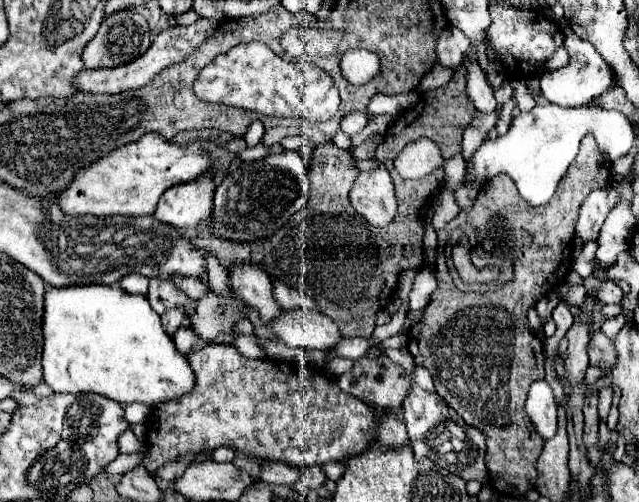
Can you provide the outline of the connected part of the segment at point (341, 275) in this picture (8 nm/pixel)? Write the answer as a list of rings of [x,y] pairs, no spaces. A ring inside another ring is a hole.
[[[326,142],[312,154],[308,168],[310,198],[306,208],[298,212],[302,214],[300,220],[290,222],[266,240],[250,244],[238,244],[218,236],[190,236],[190,240],[202,252],[214,252],[226,268],[236,260],[256,262],[270,276],[280,278],[284,284],[310,296],[320,310],[338,324],[346,338],[370,338],[376,312],[388,304],[398,284],[398,274],[424,264],[424,254],[416,256],[418,248],[422,248],[424,234],[422,208],[444,182],[444,174],[432,172],[420,180],[402,180],[398,174],[392,174],[398,196],[398,214],[390,226],[374,228],[366,224],[348,202],[350,186],[358,174],[356,164],[358,160],[352,152],[340,150],[334,142]]]

